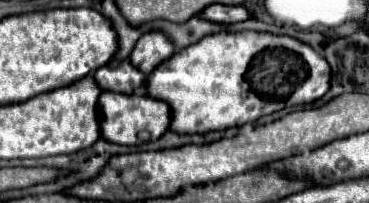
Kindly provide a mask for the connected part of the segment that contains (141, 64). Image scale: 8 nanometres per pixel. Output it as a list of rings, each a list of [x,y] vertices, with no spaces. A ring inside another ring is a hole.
[[[160,30],[156,32],[146,32],[140,36],[138,44],[132,50],[130,62],[140,68],[144,74],[152,74],[156,66],[160,66],[160,62],[168,60],[172,54],[176,52],[174,42]]]

